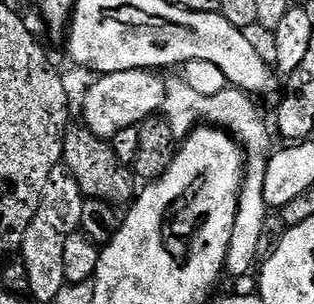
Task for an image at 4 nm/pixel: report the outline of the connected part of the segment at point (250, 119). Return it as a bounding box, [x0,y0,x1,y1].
[162,78,273,278]

